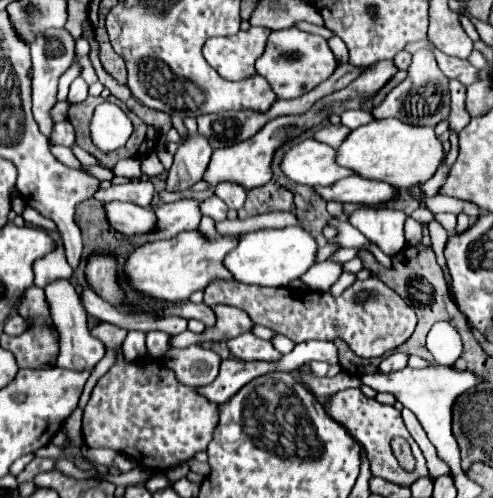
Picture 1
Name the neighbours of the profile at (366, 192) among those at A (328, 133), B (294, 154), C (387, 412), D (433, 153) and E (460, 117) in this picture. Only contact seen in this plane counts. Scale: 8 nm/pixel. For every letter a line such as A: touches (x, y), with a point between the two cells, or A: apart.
A: apart
B: touches (336, 182)
C: apart
D: touches (381, 180)
E: apart

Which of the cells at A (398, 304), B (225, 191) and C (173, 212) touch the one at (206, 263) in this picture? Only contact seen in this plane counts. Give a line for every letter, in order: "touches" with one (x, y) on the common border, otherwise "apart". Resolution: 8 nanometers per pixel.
A: touches (216, 280)
B: apart
C: touches (164, 238)

